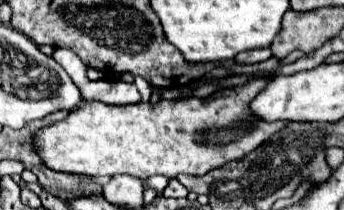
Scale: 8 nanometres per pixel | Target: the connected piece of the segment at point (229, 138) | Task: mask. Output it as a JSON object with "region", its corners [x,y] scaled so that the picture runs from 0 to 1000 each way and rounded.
{"region":[[[735,376],[706,414],[677,414],[637,433],[602,471],[549,462],[532,481],[485,481],[468,471],[462,490],[392,490],[392,500],[311,500],[288,481],[241,471],[183,576],[113,614],[96,652],[96,700],[113,729],[119,767],[172,824],[212,824],[212,833],[346,833],[369,824],[387,843],[427,852],[439,833],[485,833],[515,843],[520,824],[549,833],[596,833],[602,814],[642,795],[660,767],[683,767],[712,748],[724,719],[747,710],[770,662],[782,662],[805,614],[828,605],[823,576],[765,586],[735,567],[724,538],[724,490],[735,462],[776,405],[782,376]]]}

